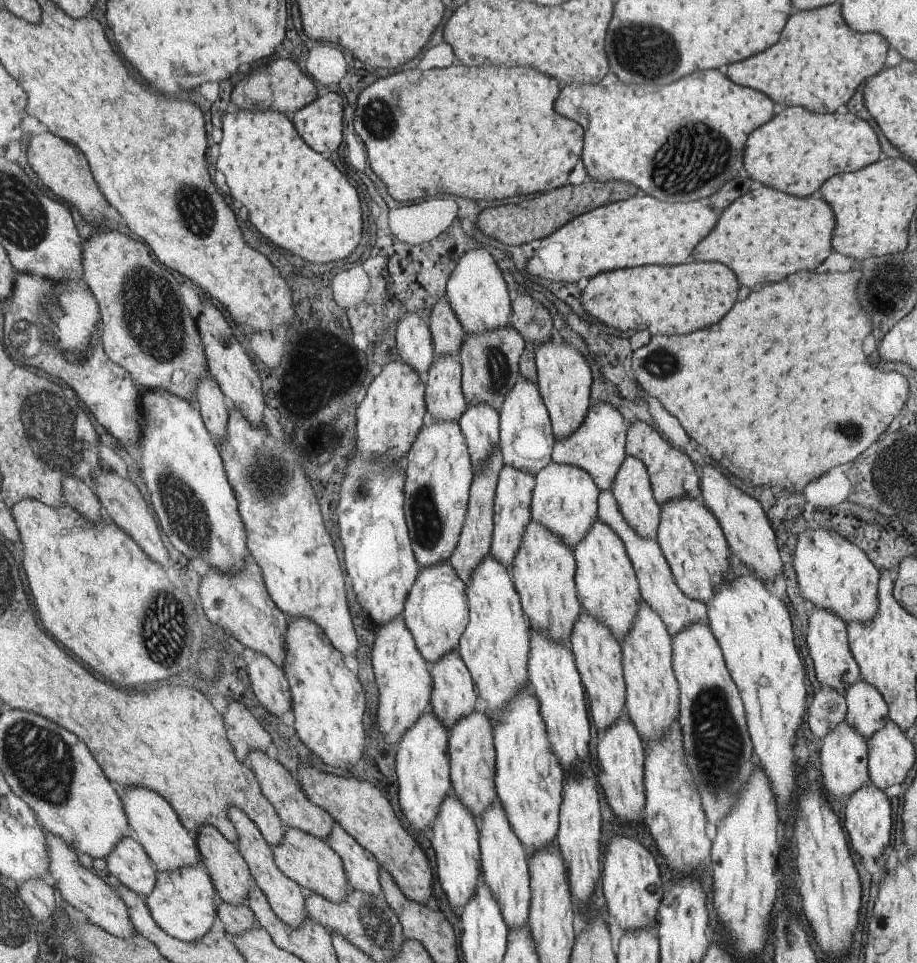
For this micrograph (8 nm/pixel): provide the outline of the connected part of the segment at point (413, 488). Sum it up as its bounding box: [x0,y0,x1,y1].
[403,419,474,569]

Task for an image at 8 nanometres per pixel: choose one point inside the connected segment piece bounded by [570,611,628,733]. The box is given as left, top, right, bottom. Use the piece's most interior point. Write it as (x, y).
(599, 659)

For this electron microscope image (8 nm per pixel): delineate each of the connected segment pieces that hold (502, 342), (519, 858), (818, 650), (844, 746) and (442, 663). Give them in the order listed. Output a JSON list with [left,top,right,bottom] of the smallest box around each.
[[458,327,526,412],[481,801,530,930],[807,607,862,697],[820,722,870,805],[432,650,476,729]]

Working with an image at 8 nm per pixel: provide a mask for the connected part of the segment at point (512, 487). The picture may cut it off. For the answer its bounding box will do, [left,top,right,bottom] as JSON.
[489,466,535,567]

